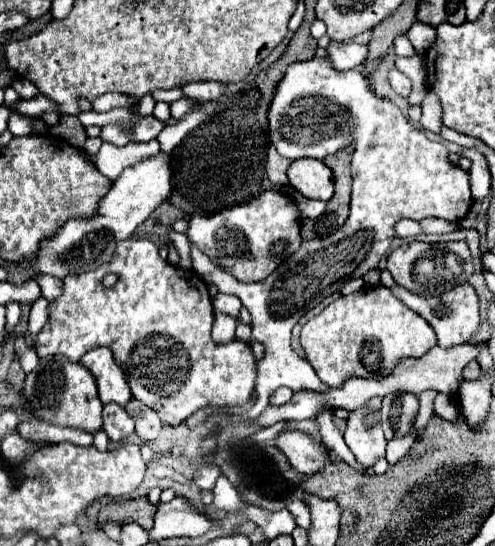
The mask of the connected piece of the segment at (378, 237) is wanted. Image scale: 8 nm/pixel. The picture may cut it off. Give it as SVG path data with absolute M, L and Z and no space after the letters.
M314 57L312 61L302 61L294 63L288 67L284 77L276 85L276 93L270 101L268 109L268 131L270 131L270 141L278 149L282 157L288 159L302 159L302 157L312 157L312 159L324 160L326 155L332 155L334 151L354 143L356 151L352 157L352 177L354 177L354 187L351 191L350 215L346 223L332 233L330 237L320 237L320 239L308 239L302 243L302 247L290 255L278 269L272 271L262 283L244 283L238 281L234 275L212 263L198 247L192 245L192 267L196 273L204 277L206 283L216 285L222 293L230 293L240 297L242 305L250 311L252 315L252 343L262 343L266 349L264 359L258 361L258 399L252 405L250 411L242 415L232 415L232 421L246 421L246 419L256 419L266 407L268 407L268 397L282 385L300 391L300 389L312 389L312 391L326 391L330 389L326 383L318 379L314 373L312 365L300 359L292 347L290 347L290 333L292 327L298 323L302 315L306 315L312 307L316 307L324 297L340 291L340 287L350 281L358 279L364 273L372 271L378 267L378 261L382 255L390 249L390 241L396 237L394 225L400 219L426 219L426 217L438 217L446 221L460 221L466 217L466 213L472 207L472 195L470 195L470 183L468 183L468 173L462 171L460 167L452 165L448 161L448 149L442 143L430 141L422 131L418 131L404 115L402 111L388 99L376 95L372 89L366 87L366 77L358 69L350 71L334 71L330 67L328 59L318 59Z

